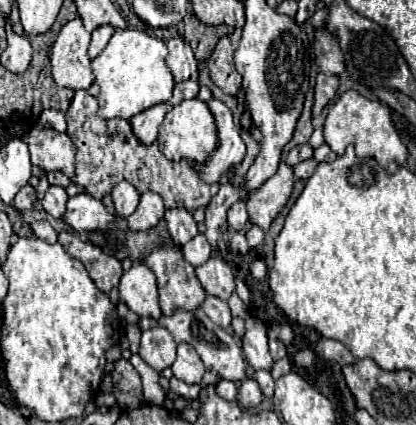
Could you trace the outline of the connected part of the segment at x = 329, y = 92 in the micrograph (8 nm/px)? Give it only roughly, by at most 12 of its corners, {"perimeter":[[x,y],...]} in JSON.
{"perimeter":[[318,73],[314,109],[318,113],[334,99],[336,75]]}

